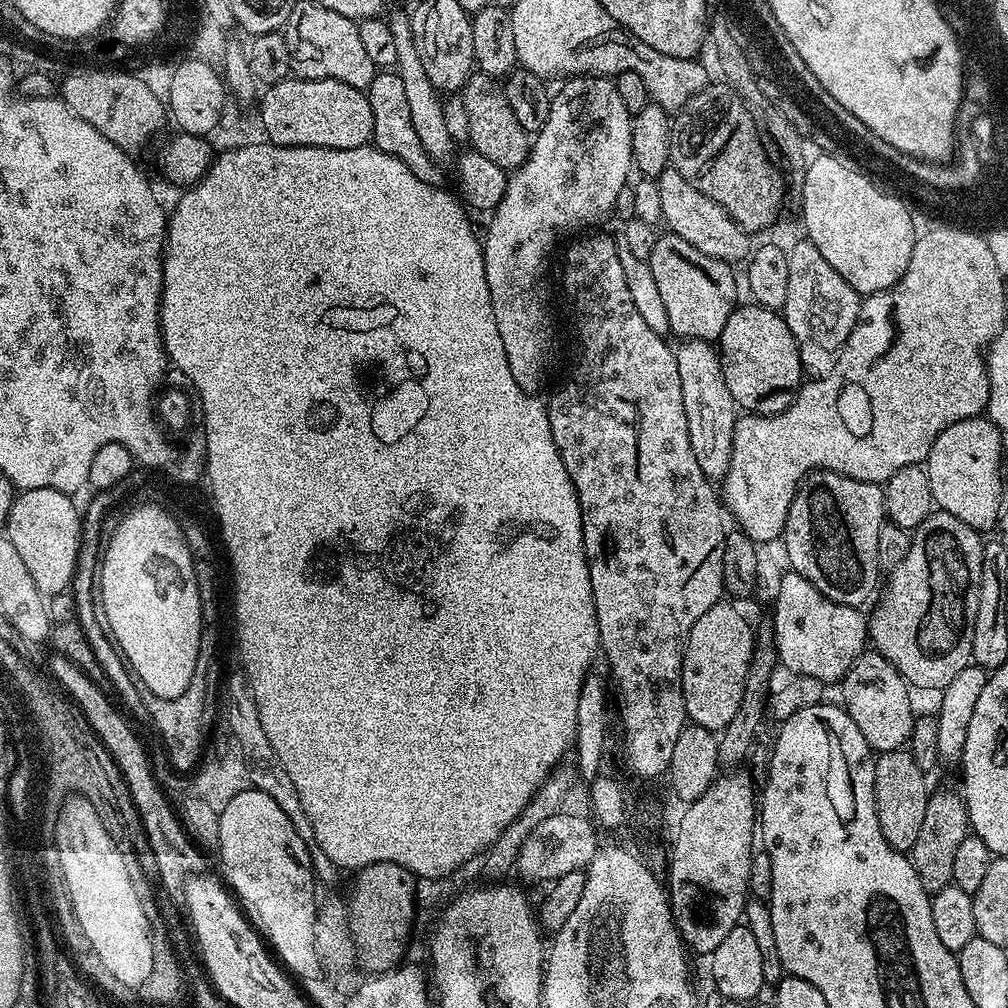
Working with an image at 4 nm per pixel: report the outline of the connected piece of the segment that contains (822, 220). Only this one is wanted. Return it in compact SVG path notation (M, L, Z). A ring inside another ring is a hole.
M839 155L817 157L804 172L804 189L800 192L807 239L818 246L822 258L854 291L871 294L893 288L907 270L916 244L913 213L898 197L875 188L862 173L843 164Z

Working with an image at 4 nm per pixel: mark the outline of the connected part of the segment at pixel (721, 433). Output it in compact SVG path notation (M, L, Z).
M687 340L675 349L678 376L681 379L682 404L686 413L687 432L691 450L702 472L713 482L721 481L728 473L733 452L733 430L738 409L730 390L726 388L717 349L707 340Z

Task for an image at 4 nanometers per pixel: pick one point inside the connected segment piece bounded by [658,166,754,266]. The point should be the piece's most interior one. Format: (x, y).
(691, 216)

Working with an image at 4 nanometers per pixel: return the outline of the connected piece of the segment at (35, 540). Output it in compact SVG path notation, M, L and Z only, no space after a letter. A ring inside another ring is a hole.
M26 488L13 499L12 509L8 512L7 538L14 542L14 550L18 550L30 578L34 578L34 586L38 586L48 598L59 592L67 593L76 572L76 560L82 545L82 516L80 512L76 513L76 504L72 500L75 499L69 493L53 488Z

